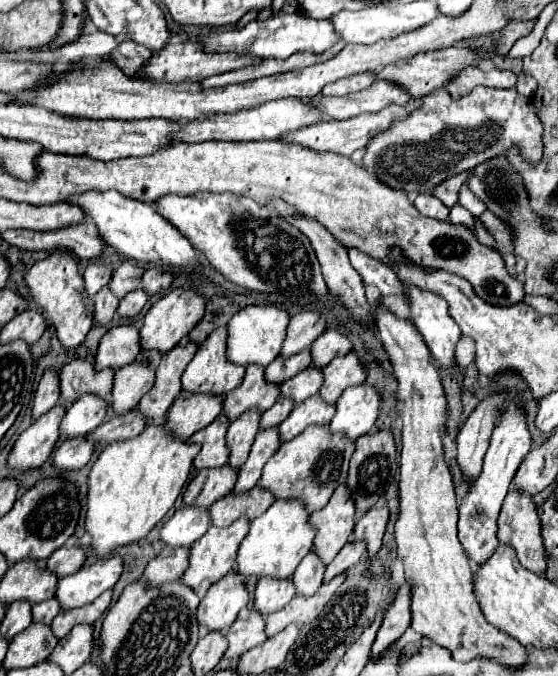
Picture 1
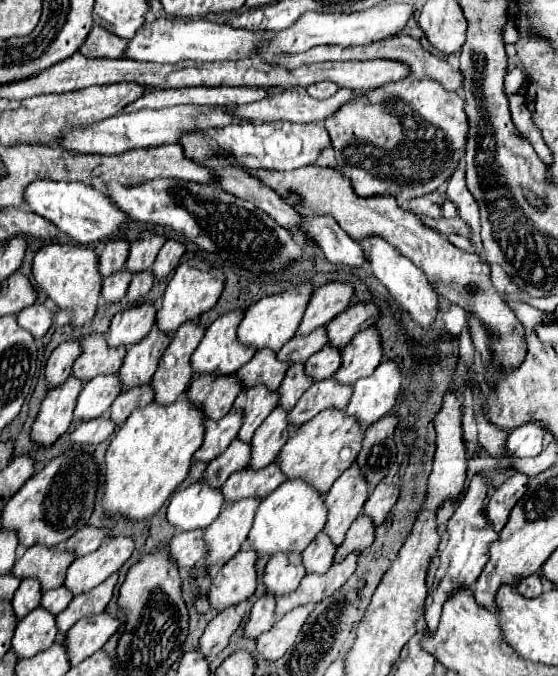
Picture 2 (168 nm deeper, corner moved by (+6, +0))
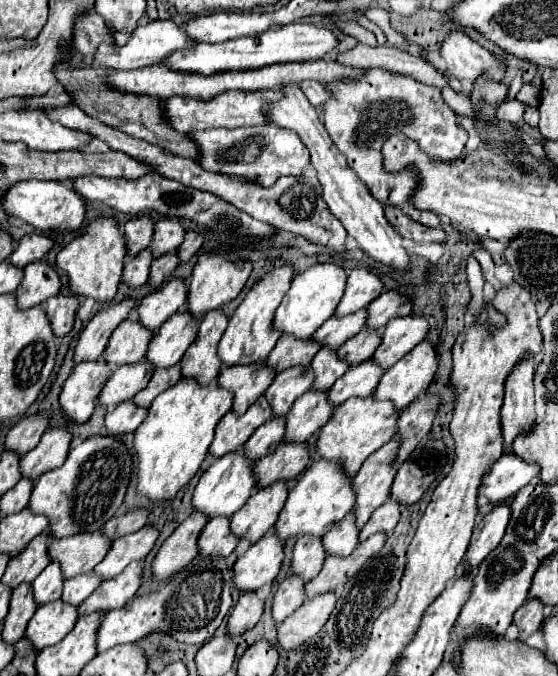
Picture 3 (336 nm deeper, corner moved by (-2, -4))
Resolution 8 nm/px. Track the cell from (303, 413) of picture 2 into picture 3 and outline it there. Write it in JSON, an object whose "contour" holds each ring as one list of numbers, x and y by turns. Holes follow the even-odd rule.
{"contour":[[371,361,355,365,345,375,341,375,335,385,327,391,327,401,337,407,349,397,369,397,375,391,375,385,379,383,381,375,383,369,371,365]]}

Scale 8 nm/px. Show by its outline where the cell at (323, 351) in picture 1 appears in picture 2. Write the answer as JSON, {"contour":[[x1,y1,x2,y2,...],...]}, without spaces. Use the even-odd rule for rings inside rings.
{"contour":[[373,303,349,305,327,325,329,343,335,347,345,347,359,331,375,325,379,317,381,313]]}

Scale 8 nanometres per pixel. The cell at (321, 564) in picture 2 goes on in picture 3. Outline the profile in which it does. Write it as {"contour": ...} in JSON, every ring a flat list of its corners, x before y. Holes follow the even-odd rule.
{"contour":[[347,515,341,521,337,521,333,525,333,529,329,529,323,535,323,549,327,555,339,555,339,557,347,557,355,547,357,547,357,535,359,531,355,529,355,517]]}

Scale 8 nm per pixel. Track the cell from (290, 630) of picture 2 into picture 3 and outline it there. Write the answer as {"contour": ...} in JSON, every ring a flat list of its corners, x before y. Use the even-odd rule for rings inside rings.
{"contour":[[323,593,311,601,305,601,291,617,287,617,287,621,277,627,279,647,285,651,297,649,303,641,319,633,335,609,335,601,337,599,333,593]]}

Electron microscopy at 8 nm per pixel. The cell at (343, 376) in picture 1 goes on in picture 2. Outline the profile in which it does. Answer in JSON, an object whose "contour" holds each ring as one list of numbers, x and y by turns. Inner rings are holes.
{"contour":[[377,327,359,331,343,349,343,363,333,375,343,385,353,385,357,379,371,375,383,359,383,341]]}

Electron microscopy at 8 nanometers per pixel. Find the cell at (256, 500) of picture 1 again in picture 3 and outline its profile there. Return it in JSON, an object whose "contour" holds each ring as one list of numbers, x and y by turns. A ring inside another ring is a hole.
{"contour":[[305,443,299,445,279,445,275,453,263,457,257,461,253,475,255,475,255,487,263,489,277,481,293,483,297,475,307,467,309,463,309,451]]}

